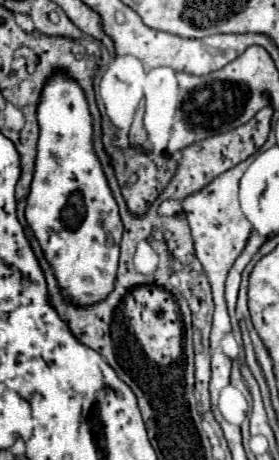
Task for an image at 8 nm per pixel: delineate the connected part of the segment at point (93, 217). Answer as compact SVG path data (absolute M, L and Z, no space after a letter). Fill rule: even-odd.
M54 70L44 84L36 116L40 140L36 170L26 200L26 220L46 260L52 264L64 296L80 306L88 306L94 300L102 300L114 288L124 230L118 204L94 152L92 114L80 84L62 70ZM102 212L106 212L104 226L100 224Z

